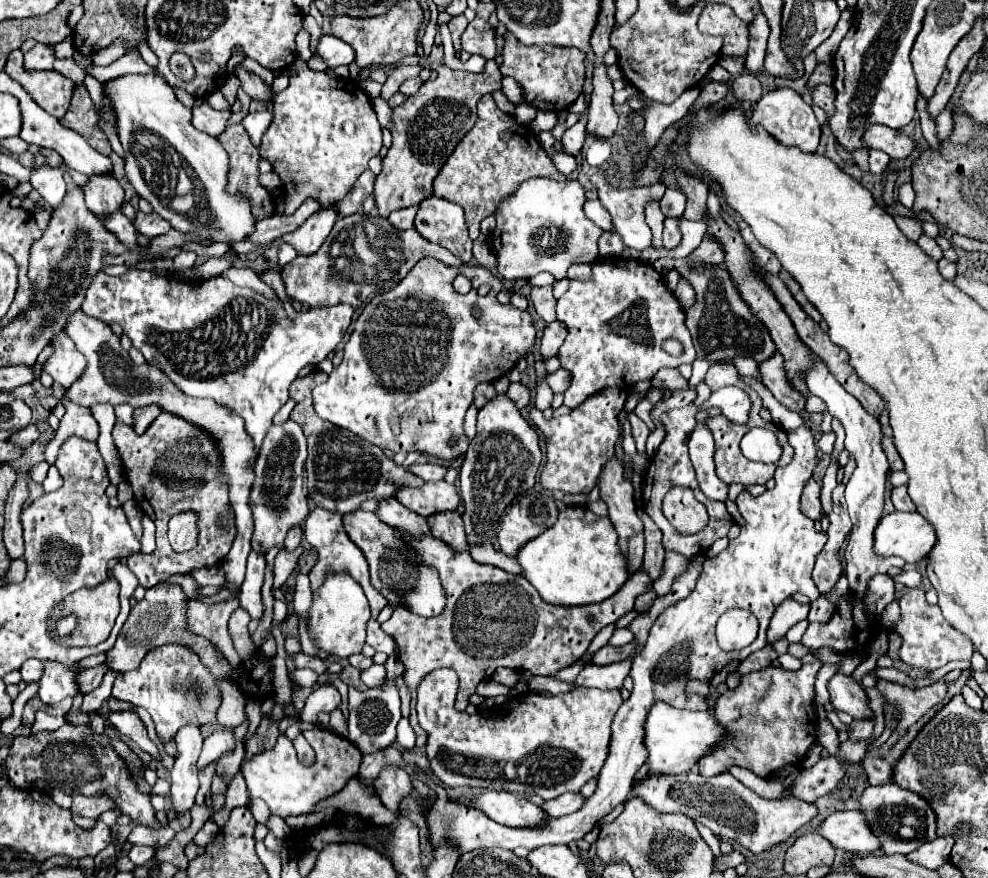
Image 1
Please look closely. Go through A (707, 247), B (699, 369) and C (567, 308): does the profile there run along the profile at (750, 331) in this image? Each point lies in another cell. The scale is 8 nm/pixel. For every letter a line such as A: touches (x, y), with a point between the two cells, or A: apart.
A: touches (701, 265)
B: touches (704, 359)
C: touches (690, 334)

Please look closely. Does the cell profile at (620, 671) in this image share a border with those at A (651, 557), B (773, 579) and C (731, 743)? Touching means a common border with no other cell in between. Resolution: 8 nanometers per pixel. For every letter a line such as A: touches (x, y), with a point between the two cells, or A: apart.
A: apart
B: touches (630, 666)
C: apart

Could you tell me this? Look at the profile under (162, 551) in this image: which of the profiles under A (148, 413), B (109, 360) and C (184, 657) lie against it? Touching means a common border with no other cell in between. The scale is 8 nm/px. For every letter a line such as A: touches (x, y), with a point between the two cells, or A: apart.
A: touches (146, 429)
B: touches (219, 471)
C: apart

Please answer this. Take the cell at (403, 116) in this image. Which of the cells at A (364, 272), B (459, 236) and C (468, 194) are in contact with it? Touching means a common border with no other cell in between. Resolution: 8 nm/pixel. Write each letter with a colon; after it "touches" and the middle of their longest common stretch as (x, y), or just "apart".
A: touches (379, 214)
B: touches (424, 199)
C: touches (458, 142)

